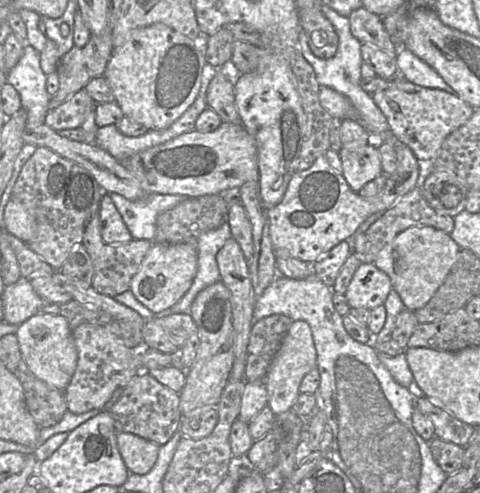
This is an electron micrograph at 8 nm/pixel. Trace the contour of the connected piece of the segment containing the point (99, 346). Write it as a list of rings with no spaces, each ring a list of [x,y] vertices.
[[[81,324],[72,329],[77,349],[77,366],[64,389],[67,411],[82,414],[94,409],[103,409],[114,391],[126,387],[138,374],[136,353],[125,342],[108,329],[91,324]]]

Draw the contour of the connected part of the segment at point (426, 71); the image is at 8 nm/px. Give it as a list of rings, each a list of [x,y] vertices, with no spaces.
[[[400,48],[396,54],[398,75],[418,86],[440,89],[453,93],[453,89],[428,64],[418,58],[409,49]]]

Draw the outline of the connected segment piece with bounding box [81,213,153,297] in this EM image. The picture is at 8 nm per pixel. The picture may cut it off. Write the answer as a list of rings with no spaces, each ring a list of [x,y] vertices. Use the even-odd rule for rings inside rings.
[[[97,213],[86,223],[81,245],[89,254],[93,264],[92,288],[100,294],[115,297],[129,290],[131,280],[152,247],[153,241],[131,240],[126,243],[106,244],[101,236],[101,222]]]

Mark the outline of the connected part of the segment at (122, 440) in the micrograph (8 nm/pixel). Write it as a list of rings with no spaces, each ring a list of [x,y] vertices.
[[[118,432],[116,439],[119,453],[129,473],[144,475],[153,468],[160,445],[126,432]]]

